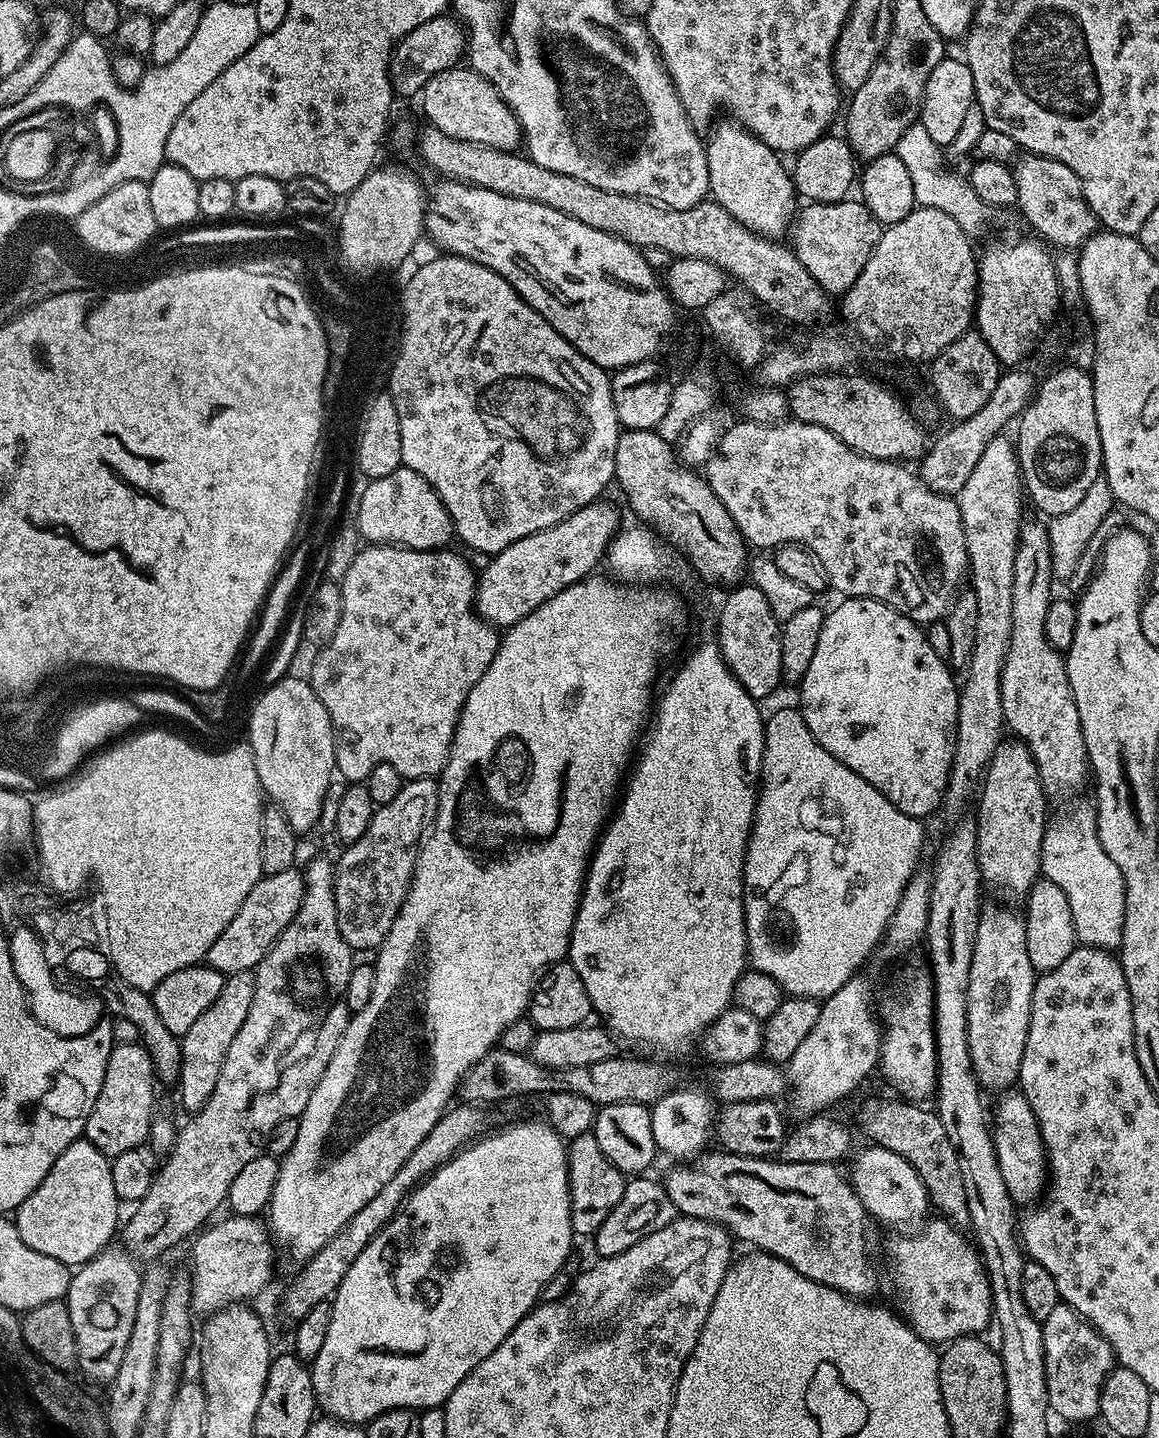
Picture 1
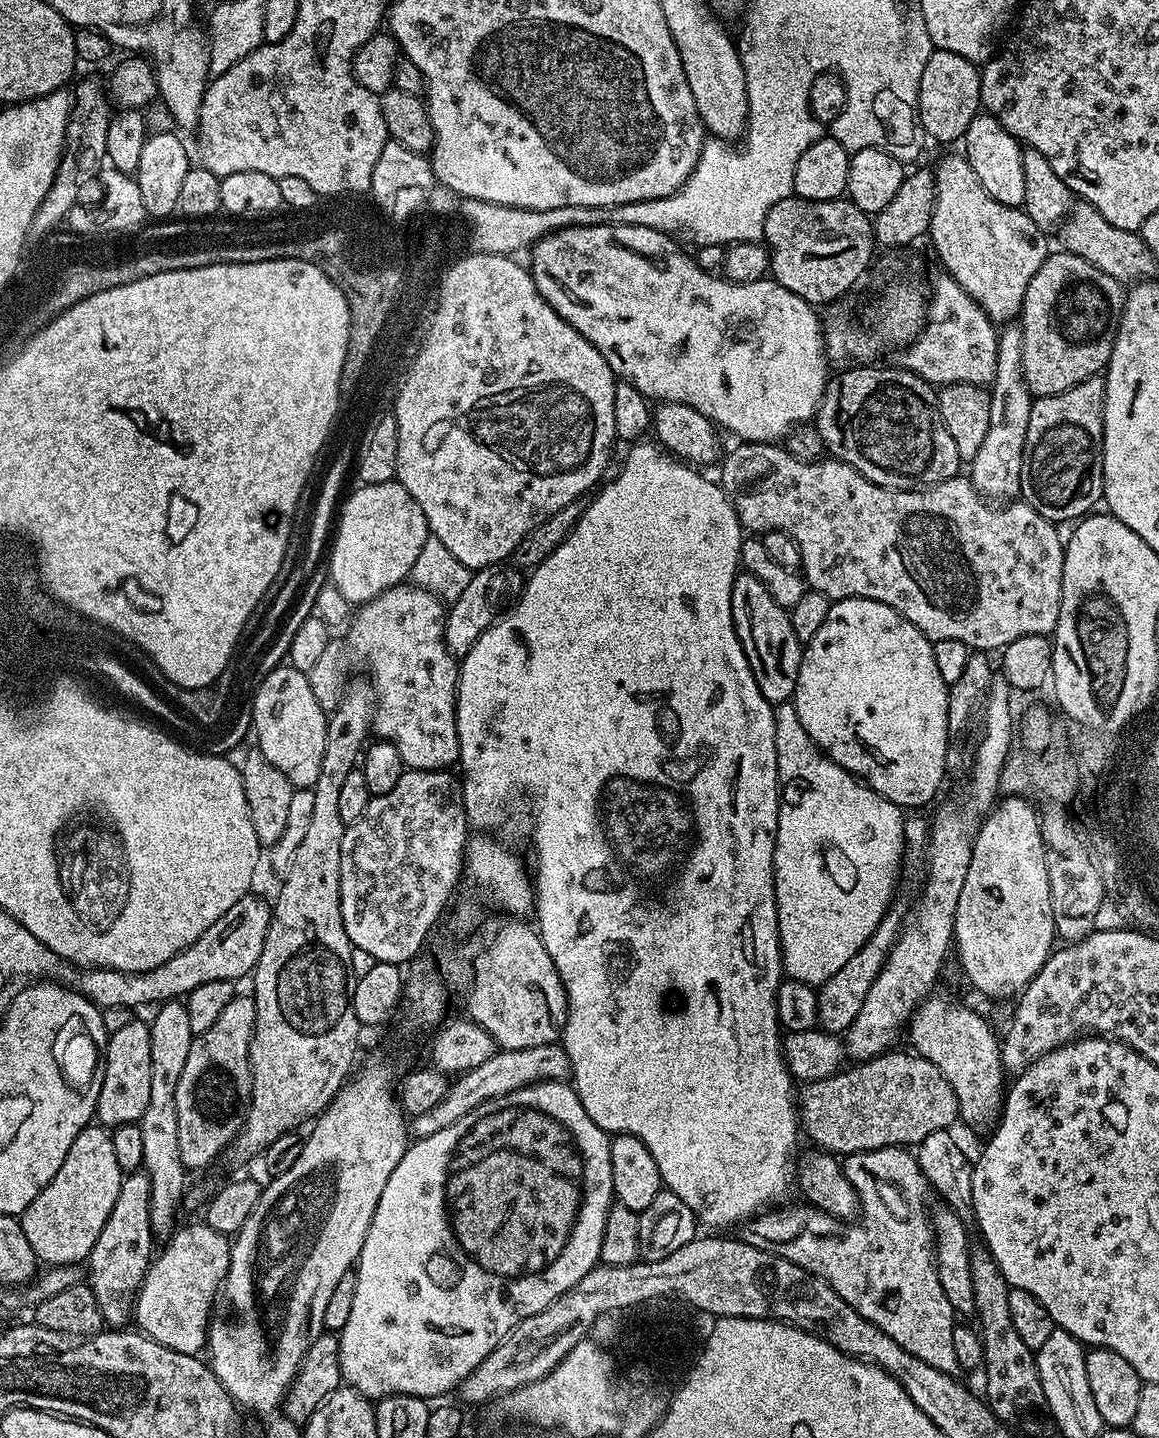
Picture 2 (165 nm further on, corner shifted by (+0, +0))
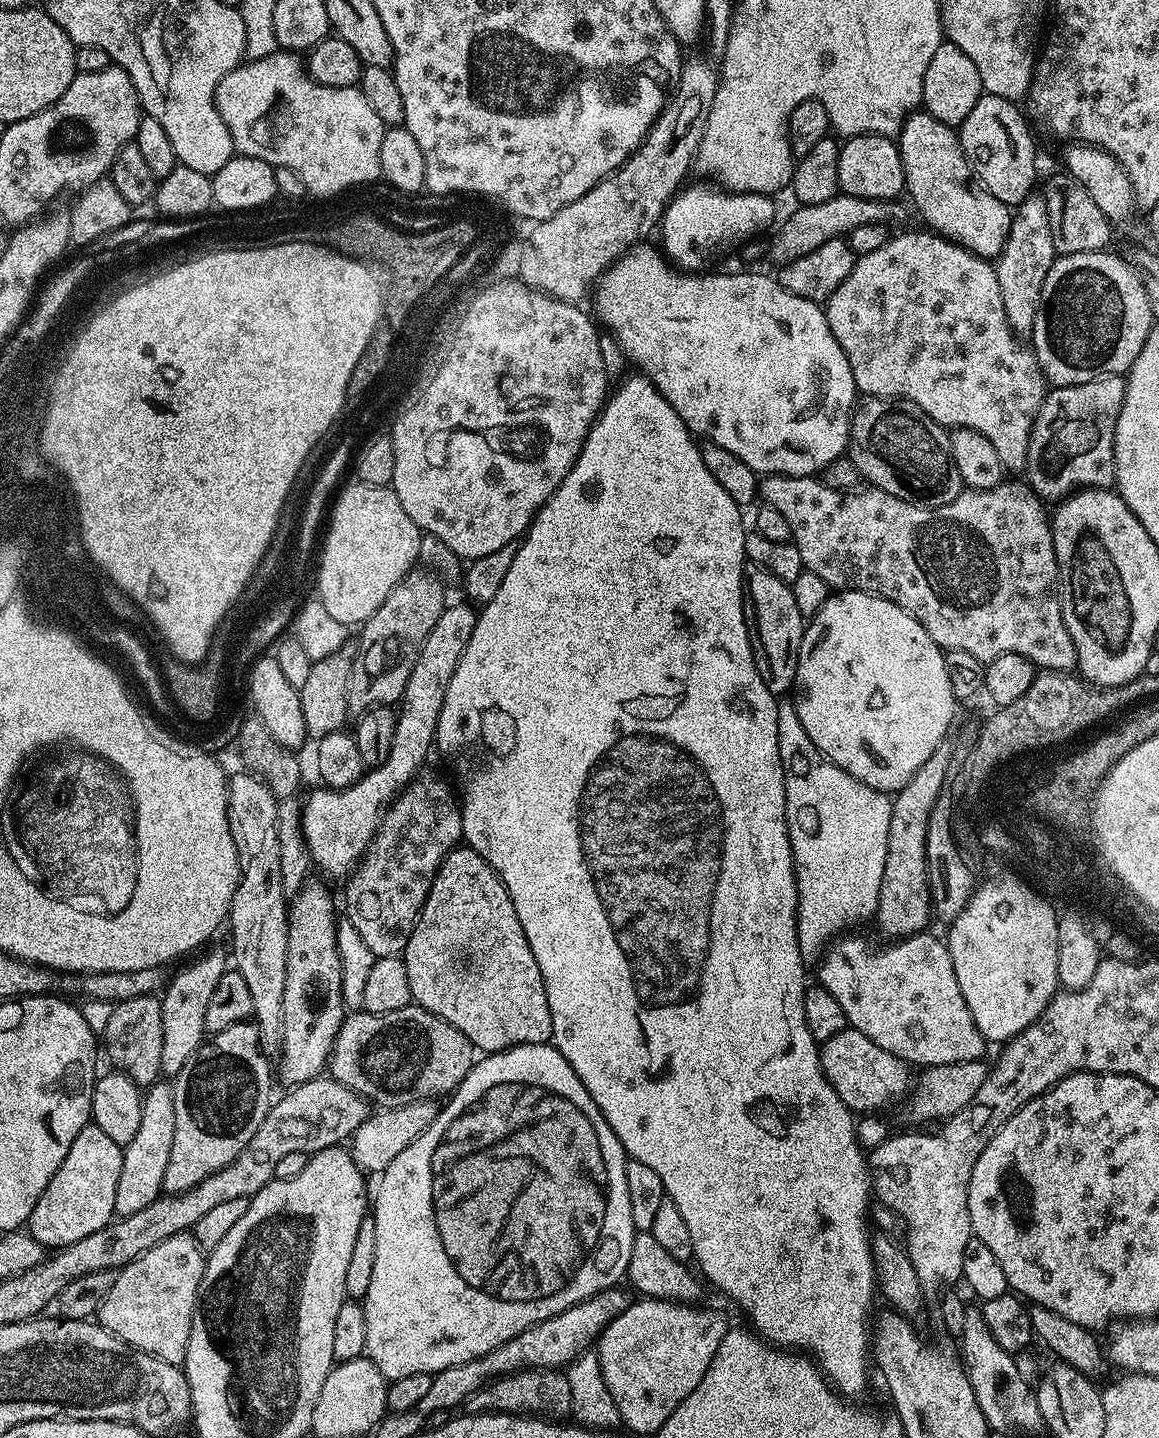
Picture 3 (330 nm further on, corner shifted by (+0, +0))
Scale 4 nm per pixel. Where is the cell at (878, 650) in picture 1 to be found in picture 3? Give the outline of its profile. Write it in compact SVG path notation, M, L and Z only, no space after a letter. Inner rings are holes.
M837 591L829 595L828 601L807 621L798 654L795 692L794 711L802 722L802 730L806 730L810 742L814 742L816 751L821 752L826 760L832 761L835 767L846 770L846 774L853 776L857 784L870 786L873 792L881 794L895 794L902 786L906 786L906 782L910 782L910 778L914 778L922 762L926 762L926 758L930 758L930 754L934 754L934 750L945 743L944 735L947 734L958 708L958 702L950 690L950 678L946 678L944 652L934 642L934 638L930 638L930 634L926 634L926 630L922 630L922 626L914 618L910 618L910 614L906 614L906 610L886 598L872 596L868 592Z

